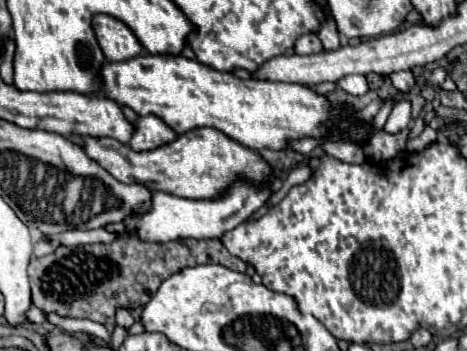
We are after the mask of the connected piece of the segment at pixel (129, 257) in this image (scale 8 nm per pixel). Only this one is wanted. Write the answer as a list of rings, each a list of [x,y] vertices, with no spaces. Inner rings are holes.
[[[120,237],[112,243],[94,243],[78,247],[60,247],[52,255],[32,259],[28,267],[32,305],[42,311],[54,311],[66,317],[80,317],[102,323],[108,331],[116,327],[114,313],[118,307],[144,307],[150,295],[158,291],[162,279],[188,265],[218,263],[232,271],[246,271],[246,263],[230,255],[220,239],[176,239],[168,243],[146,243],[136,237]]]

